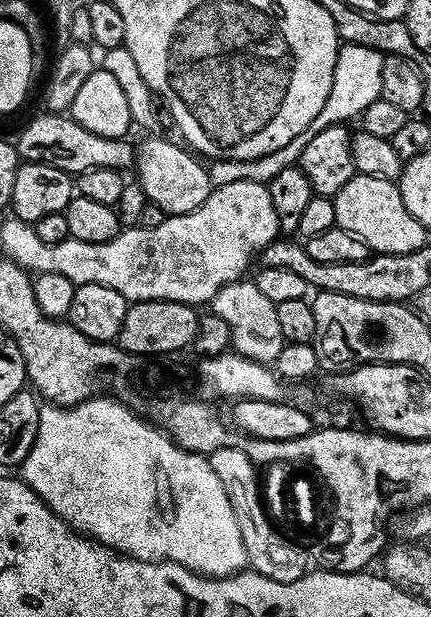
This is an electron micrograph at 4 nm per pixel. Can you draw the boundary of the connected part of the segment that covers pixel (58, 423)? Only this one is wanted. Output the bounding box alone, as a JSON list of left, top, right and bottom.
[20,396,247,580]

